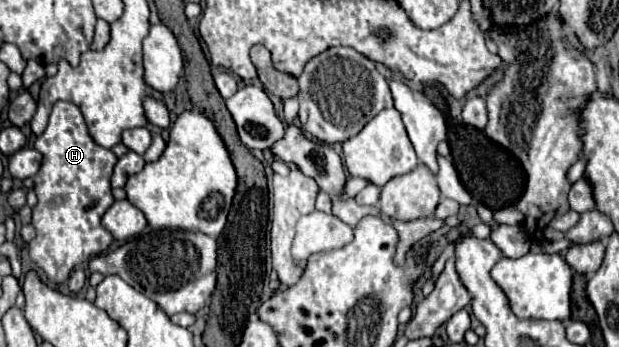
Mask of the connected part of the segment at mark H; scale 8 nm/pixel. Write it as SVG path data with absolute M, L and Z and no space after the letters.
M59 101L53 105L49 125L45 133L37 137L35 149L43 155L43 161L39 173L33 177L33 189L39 201L33 207L33 227L37 231L37 237L29 243L29 257L35 261L37 267L41 267L47 273L49 281L63 283L69 279L69 273L77 265L81 265L89 257L107 251L113 243L113 235L101 225L101 217L115 201L111 193L111 175L117 163L117 155L111 149L105 149L93 141L79 107L67 101Z

